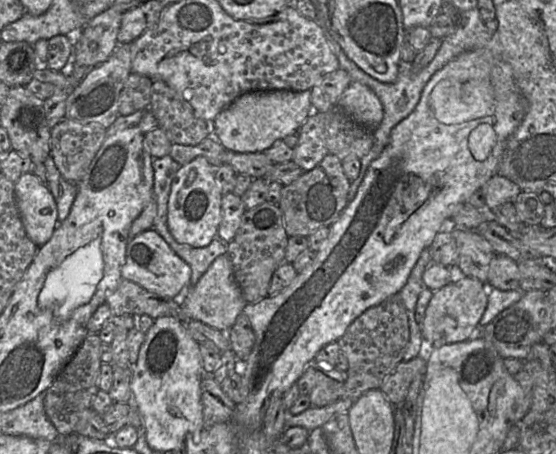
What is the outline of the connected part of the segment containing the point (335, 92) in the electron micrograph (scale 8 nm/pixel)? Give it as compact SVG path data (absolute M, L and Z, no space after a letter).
M341 67L326 74L311 89L312 108L320 112L327 112L337 105L340 96L350 83L350 75Z

